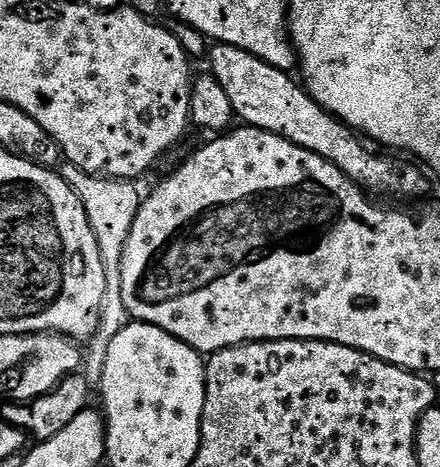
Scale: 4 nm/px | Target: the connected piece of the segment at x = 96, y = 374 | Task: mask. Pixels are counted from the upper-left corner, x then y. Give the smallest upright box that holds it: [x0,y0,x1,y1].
[58,161,142,388]

